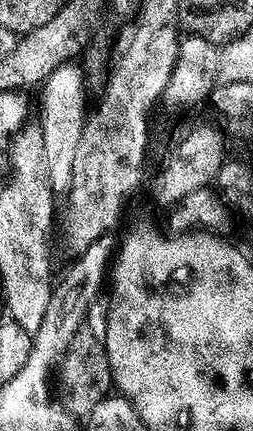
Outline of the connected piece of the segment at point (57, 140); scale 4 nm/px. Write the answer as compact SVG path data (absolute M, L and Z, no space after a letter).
M67 62L52 70L50 76L45 77L42 88L42 113L36 116L37 123L41 125L44 138L44 153L47 158L47 174L50 177L51 190L55 194L66 194L72 186L72 176L76 166L76 154L84 133L88 128L88 116L86 120L86 80L88 76L76 66L77 63Z

